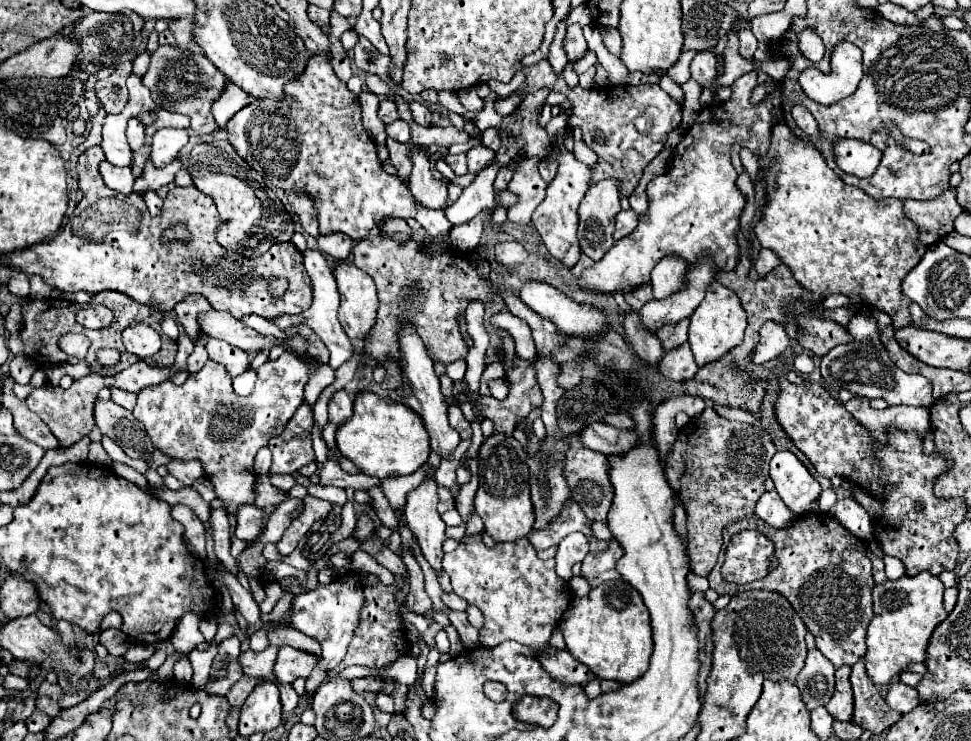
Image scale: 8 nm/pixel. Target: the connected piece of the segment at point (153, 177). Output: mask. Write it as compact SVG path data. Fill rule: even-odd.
M147 158L147 164L145 164L145 170L143 170L143 176L135 180L133 190L141 192L141 194L145 194L147 190L157 190L159 186L165 186L165 184L173 182L175 174L177 174L181 168L183 168L181 158L175 158L175 160L173 160L169 166L165 166L165 168L155 168L155 166L151 164L151 160Z

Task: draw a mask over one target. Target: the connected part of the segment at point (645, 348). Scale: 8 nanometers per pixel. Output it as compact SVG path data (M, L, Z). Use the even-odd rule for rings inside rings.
M631 310L625 314L625 322L623 322L623 330L625 336L631 344L631 348L649 364L655 364L663 358L663 350L661 350L661 342L655 334L647 332L647 328L643 328L643 320L639 320L639 310Z

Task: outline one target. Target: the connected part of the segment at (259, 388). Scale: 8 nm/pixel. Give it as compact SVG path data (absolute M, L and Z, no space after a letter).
M283 352L277 360L269 360L257 370L255 390L251 396L243 398L243 396L235 394L225 366L219 362L207 360L199 372L189 374L189 378L183 386L177 386L171 380L167 380L157 386L143 388L137 394L137 406L133 408L133 416L139 422L143 422L153 446L159 448L161 452L165 452L177 460L201 460L203 468L205 468L205 476L211 480L217 498L225 504L225 508L231 514L235 514L239 506L255 502L253 460L255 460L257 450L261 446L267 446L267 442L273 436L279 436L283 432L285 424L291 420L295 410L303 404L305 386L309 382L309 376L317 370L317 366L321 366L319 360L309 354L295 356L293 352Z

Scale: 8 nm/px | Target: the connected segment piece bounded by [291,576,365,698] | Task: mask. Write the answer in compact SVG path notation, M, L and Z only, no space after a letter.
M339 576L339 578L343 578L343 580L319 584L315 590L295 596L293 604L291 604L291 626L321 644L321 660L313 668L311 676L307 678L307 684L305 684L307 694L303 698L309 698L319 688L319 684L327 678L327 672L337 668L343 662L343 658L347 654L347 646L353 640L355 628L361 622L361 610L365 604L363 584L359 584L359 582L345 584L345 576Z

